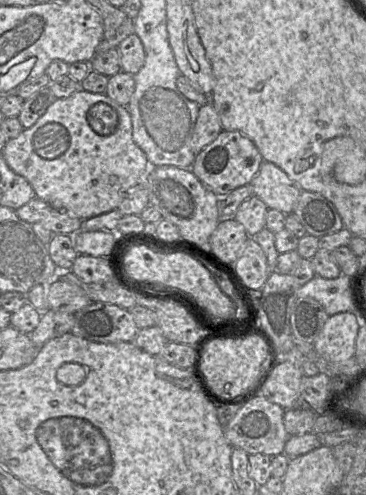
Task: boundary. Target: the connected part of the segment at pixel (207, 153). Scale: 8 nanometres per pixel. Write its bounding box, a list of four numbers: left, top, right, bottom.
[190,130,262,197]

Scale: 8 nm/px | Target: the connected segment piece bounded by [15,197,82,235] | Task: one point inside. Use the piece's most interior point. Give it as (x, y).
(36, 210)

